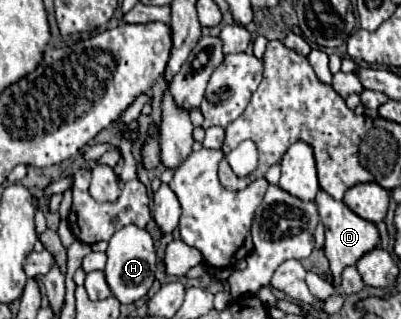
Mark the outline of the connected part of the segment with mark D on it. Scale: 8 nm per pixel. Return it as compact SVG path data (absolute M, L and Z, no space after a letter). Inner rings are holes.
M320 191L316 195L316 205L318 205L318 213L320 213L320 221L326 229L326 247L324 247L324 255L328 257L328 263L330 263L330 271L332 271L332 285L338 287L340 285L340 275L342 275L342 269L348 267L348 265L354 265L364 253L372 251L378 241L380 241L380 235L378 235L378 229L374 223L358 217L356 213L352 213L342 201L336 201L332 197L328 197L328 193Z

